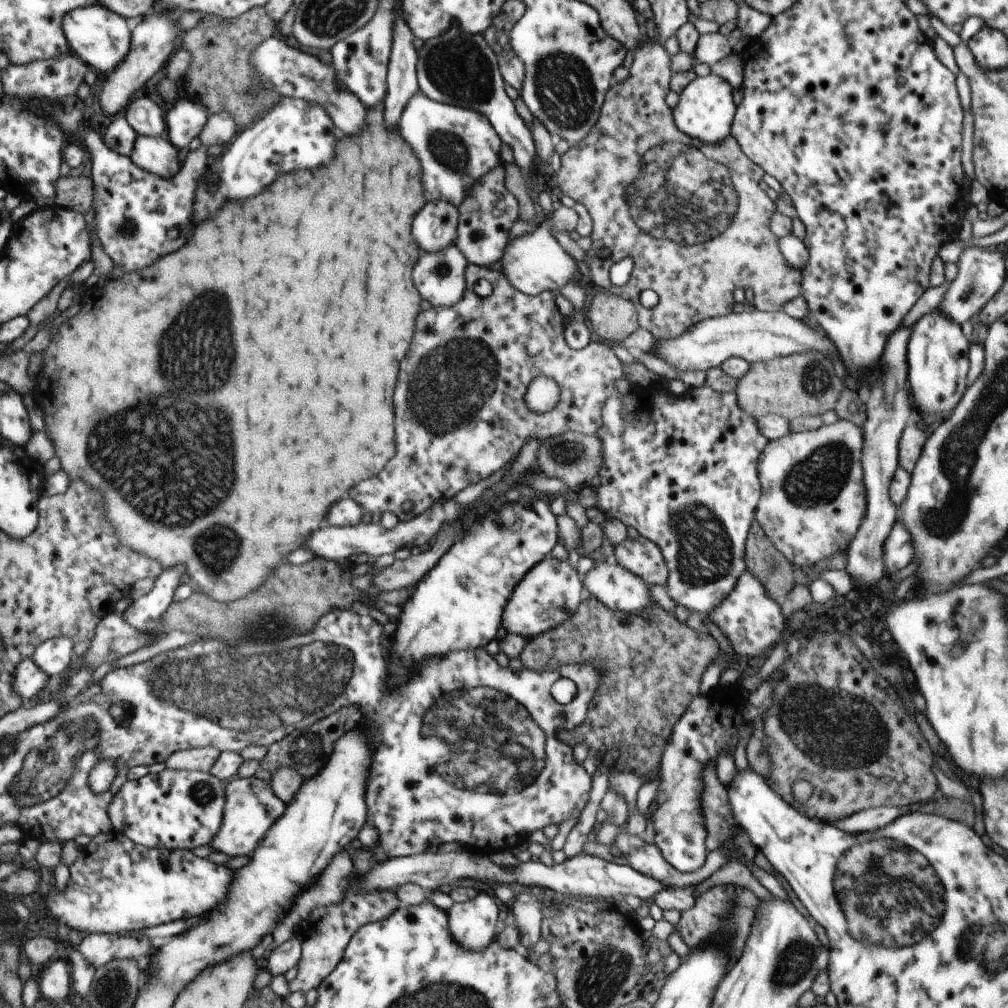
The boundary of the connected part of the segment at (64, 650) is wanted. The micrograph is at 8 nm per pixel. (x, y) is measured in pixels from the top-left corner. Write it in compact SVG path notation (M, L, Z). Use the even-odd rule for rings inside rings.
M67 636L48 639L40 644L31 659L49 676L62 675L71 664L75 642Z

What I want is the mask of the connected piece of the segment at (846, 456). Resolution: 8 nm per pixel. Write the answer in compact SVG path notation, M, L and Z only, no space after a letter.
M838 419L836 423L822 425L816 430L788 433L769 441L758 459L758 476L761 495L755 518L772 544L798 567L813 566L846 551L857 533L867 509L867 496L863 481L861 454L863 430L856 423Z

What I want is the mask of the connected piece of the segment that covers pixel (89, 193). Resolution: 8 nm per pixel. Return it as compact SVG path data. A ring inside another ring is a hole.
M76 172L66 176L64 178L59 178L56 181L56 190L58 194L55 196L55 204L67 209L74 209L78 212L88 212L93 205L93 180L88 176L82 176Z

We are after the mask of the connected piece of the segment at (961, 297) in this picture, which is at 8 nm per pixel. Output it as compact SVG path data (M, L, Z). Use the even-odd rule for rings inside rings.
M969 246L962 252L957 262L956 278L950 283L938 308L940 313L959 325L970 320L974 314L979 314L984 305L1002 288L1004 256L998 251L986 252L983 249L985 248Z

